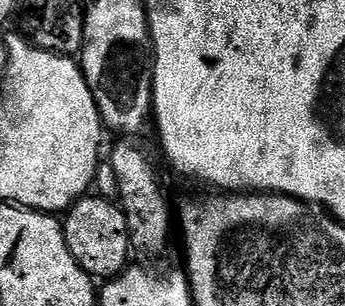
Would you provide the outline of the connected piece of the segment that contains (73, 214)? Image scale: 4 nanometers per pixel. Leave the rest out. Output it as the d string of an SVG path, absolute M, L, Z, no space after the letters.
M88 194L67 209L61 223L69 254L73 254L75 261L93 278L103 282L113 280L128 267L127 259L133 255L133 249L129 230L125 226L125 214L116 201L106 200L98 194Z

